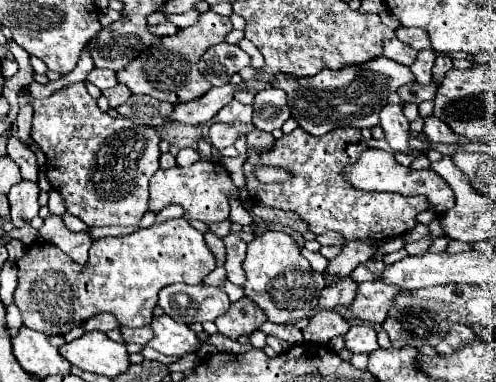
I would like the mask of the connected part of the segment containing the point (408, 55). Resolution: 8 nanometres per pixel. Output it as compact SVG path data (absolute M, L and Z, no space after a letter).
M391 39L391 41L383 41L383 55L387 59L393 59L393 61L401 63L401 65L411 65L417 51L411 49L409 45L401 43L399 39Z

